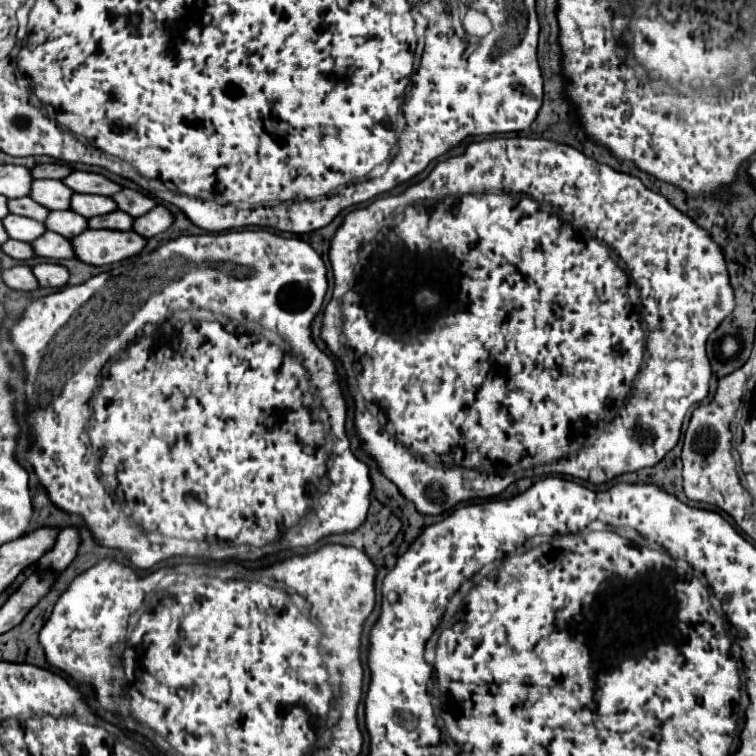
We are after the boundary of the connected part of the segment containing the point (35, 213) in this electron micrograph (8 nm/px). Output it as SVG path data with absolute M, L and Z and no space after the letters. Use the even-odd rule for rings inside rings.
M21 197L21 199L9 199L9 213L13 215L21 215L21 217L29 217L35 221L45 221L45 217L49 215L49 211L37 203L31 201L31 197Z

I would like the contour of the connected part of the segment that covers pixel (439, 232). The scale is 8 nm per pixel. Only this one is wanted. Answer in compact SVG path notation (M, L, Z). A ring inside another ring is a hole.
M499 137L499 139L485 139L485 141L481 141L481 143L471 143L471 145L467 147L467 151L465 151L461 157L451 157L451 159L439 163L439 165L431 171L431 175L429 175L425 181L421 181L421 183L417 183L417 185L411 185L405 193L395 195L395 197L383 197L383 199L377 199L375 203L371 203L369 207L365 207L365 209L351 211L345 218L345 221L343 221L343 225L339 227L339 231L335 233L333 241L331 241L329 260L333 269L335 288L333 290L332 298L323 312L321 337L322 339L325 339L325 343L329 345L329 349L333 347L331 351L333 351L337 357L345 355L345 349L349 349L349 353L347 353L347 357L351 359L349 381L355 381L355 383L357 383L357 391L353 391L353 393L357 393L357 395L361 397L361 399L359 399L359 405L357 405L357 409L355 409L355 429L357 429L359 437L363 439L365 451L371 453L371 455L375 457L375 461L379 463L383 475L389 477L389 479L399 487L399 491L401 491L405 497L409 497L409 501L413 501L413 503L417 505L417 509L421 509L421 513L425 513L425 515L441 515L441 513L445 513L445 511L451 511L455 505L459 505L461 501L467 501L467 499L487 499L487 497L493 497L493 495L499 493L499 479L501 479L501 475L505 475L505 473L509 473L509 471L511 471L511 473L517 473L517 471L521 471L521 469L529 469L529 467L535 467L535 465L545 465L545 463L563 461L563 463L565 463L565 469L567 469L567 475L573 475L573 477L577 477L577 479L585 479L585 481L591 481L591 483L605 483L605 481L613 479L613 477L619 475L619 473L639 471L639 469L657 465L657 463L677 445L679 435L681 435L681 425L683 425L683 419L685 419L689 407L695 405L695 403L701 403L701 401L707 397L707 393L709 393L711 365L709 365L709 359L707 359L707 353L705 353L705 343L707 343L707 337L719 327L719 323L721 323L721 321L733 311L733 307L735 307L733 289L731 289L731 285L729 285L727 265L725 265L725 257L723 257L721 249L717 249L717 243L713 243L713 239L709 237L709 233L701 231L701 227L697 227L689 217L681 215L673 205L669 205L669 201L667 201L663 195L657 195L655 191L647 189L637 177L631 177L631 175L625 175L625 173L617 173L617 171L613 171L611 167L601 165L601 163L597 163L595 159L585 157L583 153L579 153L577 149L573 149L573 147L569 147L569 145L555 143L555 141L545 141L545 139L529 139L529 137L509 137L509 139ZM459 183L469 185L469 191L463 193ZM378 232L383 233L383 239L379 239L379 241L374 239ZM599 241L605 241L605 243L619 255L619 263L625 265L625 269L629 271L631 279L633 279L635 285L639 287L639 291L641 291L641 303L643 303L645 309L647 309L647 331L649 331L649 335L647 335L647 353L649 353L649 357L645 355L645 367L649 367L649 387L641 387L639 383L635 383L633 395L631 395L629 401L625 403L625 411L619 411L619 413L617 413L617 409L621 407L621 401L625 401L625 393L629 393L629 385L633 383L633 379L635 379L637 373L639 373L641 349L643 349L643 345L645 345L645 329L643 329L643 325L639 323L641 305L637 305L637 289L633 289L633 285L629 285L629 275L625 273L625 269L621 269L621 265L617 265L617 257L613 257L613 253L609 253L609 249L605 249L605 245L601 245ZM363 243L369 243L371 253L365 255L365 257L363 257L363 255L359 257L359 251L365 249ZM341 335L345 337L345 341L339 339ZM593 433L595 433L595 435L601 433L601 435L599 435L591 445L581 443L581 437L587 439L587 437L591 437Z

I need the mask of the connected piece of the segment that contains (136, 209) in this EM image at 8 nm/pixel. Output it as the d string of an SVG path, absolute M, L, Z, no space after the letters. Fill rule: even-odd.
M123 189L123 191L115 193L111 199L117 203L117 209L119 211L125 211L131 217L139 217L139 215L143 215L149 209L155 207L155 201L153 199L145 197L139 191L133 191L133 189Z

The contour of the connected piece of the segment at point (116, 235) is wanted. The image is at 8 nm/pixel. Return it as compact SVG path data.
M87 229L71 239L75 257L87 265L111 265L133 255L139 255L145 247L145 239L133 231L109 231Z

